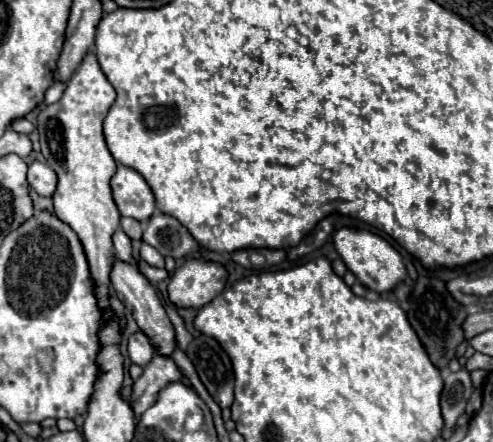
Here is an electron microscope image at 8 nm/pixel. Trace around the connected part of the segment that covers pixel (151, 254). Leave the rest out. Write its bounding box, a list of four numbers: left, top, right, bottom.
[140,243,164,267]

